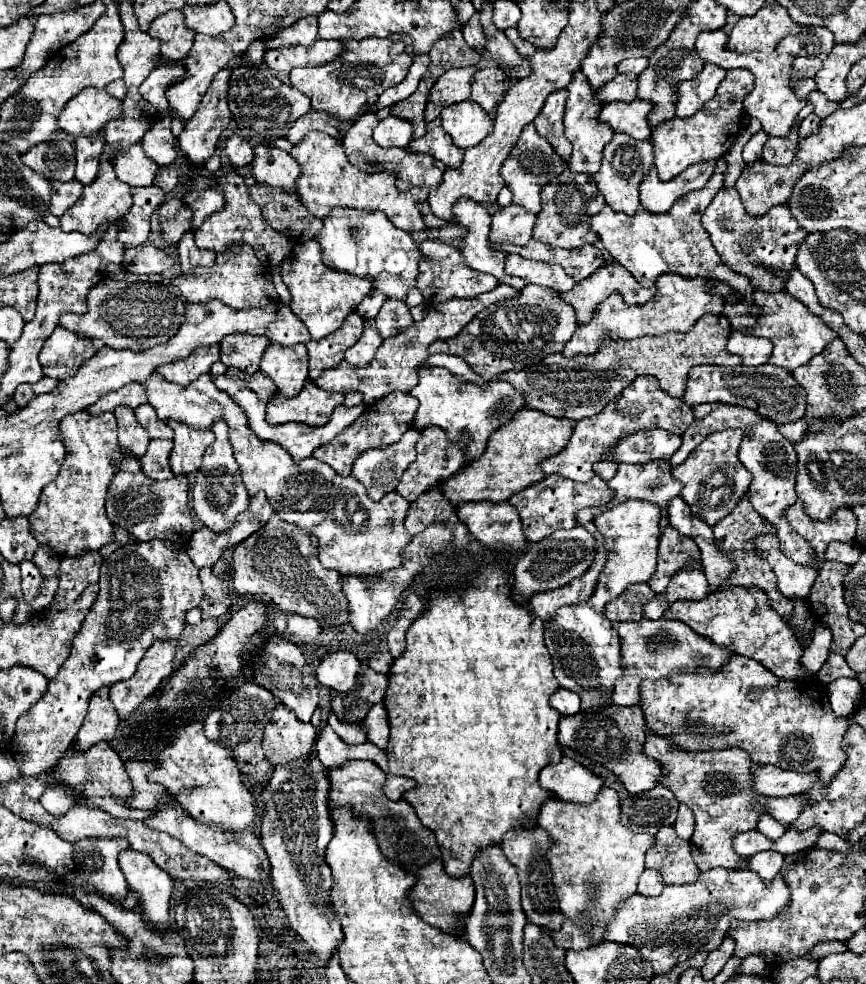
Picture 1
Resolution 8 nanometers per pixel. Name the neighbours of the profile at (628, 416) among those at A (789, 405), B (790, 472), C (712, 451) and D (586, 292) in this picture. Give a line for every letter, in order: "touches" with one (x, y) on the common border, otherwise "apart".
A: touches (687, 403)
B: touches (687, 427)
C: apart
D: apart

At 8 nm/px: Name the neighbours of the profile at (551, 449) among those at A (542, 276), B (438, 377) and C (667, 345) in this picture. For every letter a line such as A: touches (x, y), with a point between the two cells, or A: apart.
A: apart
B: touches (492, 432)
C: touches (550, 414)

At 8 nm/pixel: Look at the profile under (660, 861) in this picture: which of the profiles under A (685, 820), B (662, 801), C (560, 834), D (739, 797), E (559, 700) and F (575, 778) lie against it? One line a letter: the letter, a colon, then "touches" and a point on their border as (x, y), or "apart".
A: touches (679, 836)
B: touches (661, 827)
C: touches (647, 851)
D: touches (692, 857)
E: apart
F: apart

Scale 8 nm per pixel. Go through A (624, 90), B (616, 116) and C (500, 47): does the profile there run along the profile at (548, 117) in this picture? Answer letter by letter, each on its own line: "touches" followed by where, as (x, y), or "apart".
A: apart
B: apart
C: apart

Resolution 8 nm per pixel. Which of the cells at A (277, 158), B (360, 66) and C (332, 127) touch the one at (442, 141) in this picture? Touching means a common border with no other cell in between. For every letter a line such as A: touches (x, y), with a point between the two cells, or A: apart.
A: apart
B: apart
C: apart

